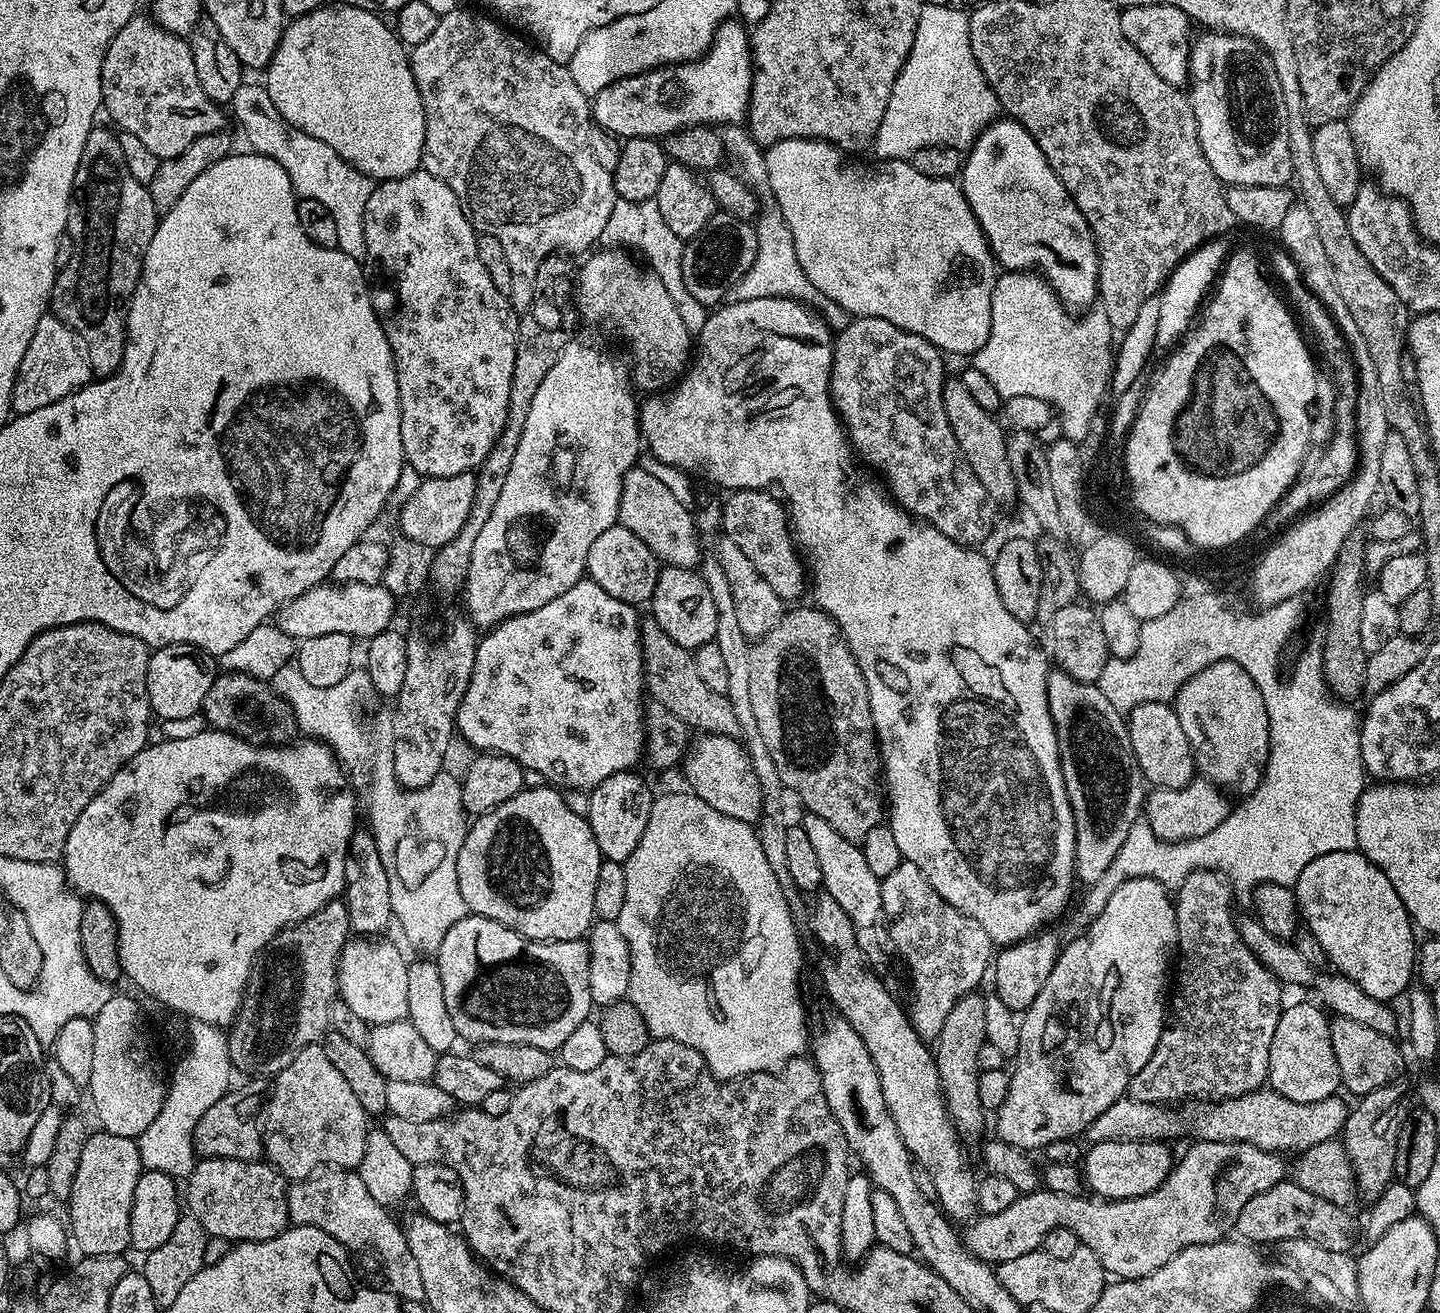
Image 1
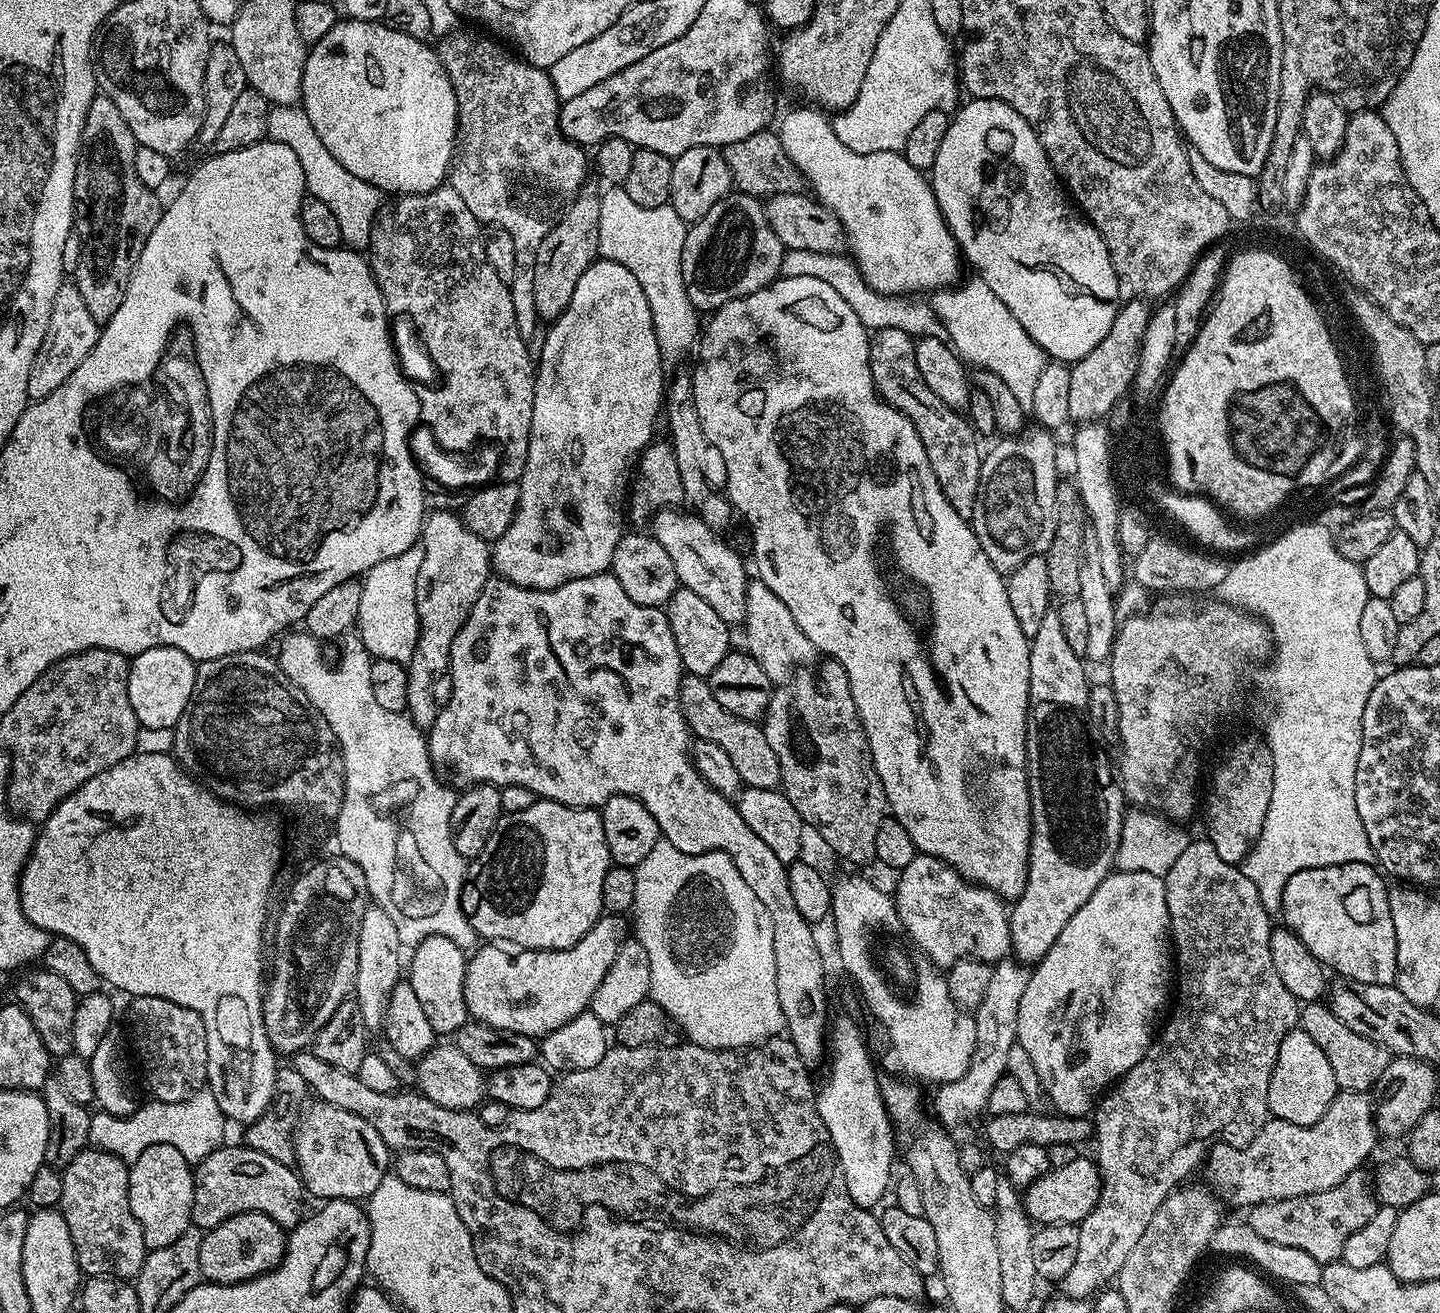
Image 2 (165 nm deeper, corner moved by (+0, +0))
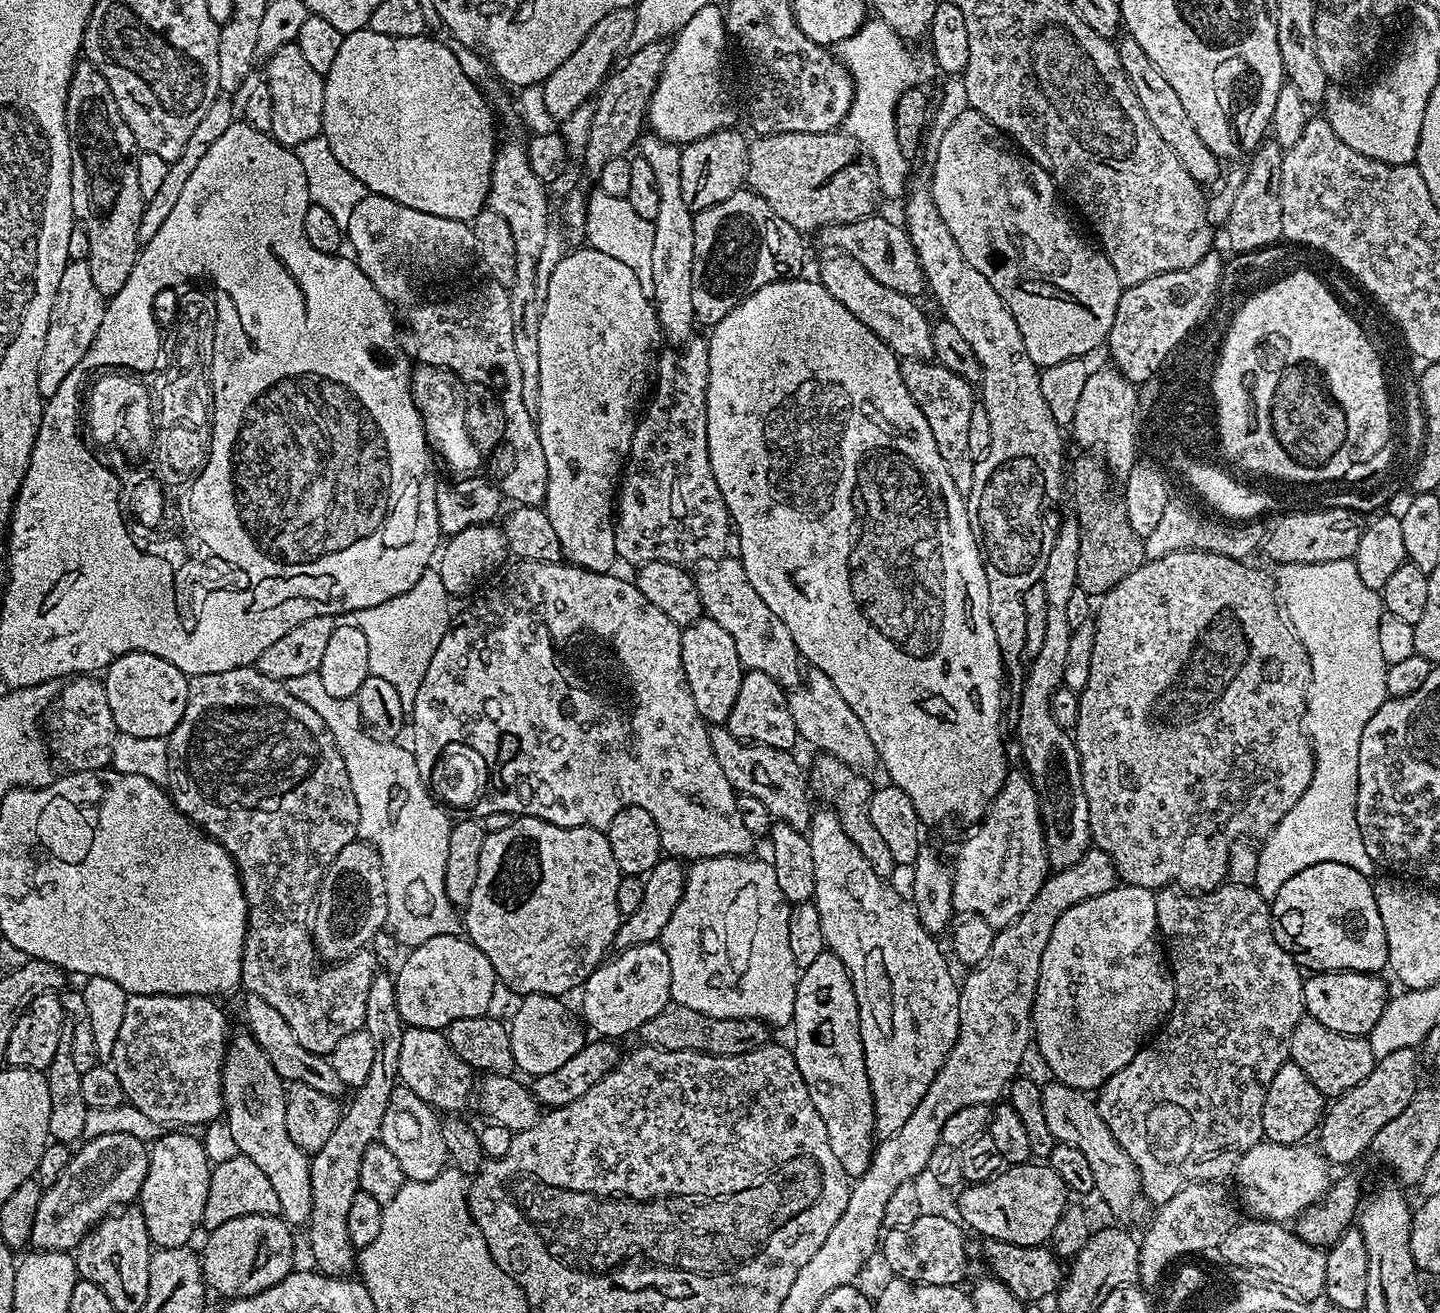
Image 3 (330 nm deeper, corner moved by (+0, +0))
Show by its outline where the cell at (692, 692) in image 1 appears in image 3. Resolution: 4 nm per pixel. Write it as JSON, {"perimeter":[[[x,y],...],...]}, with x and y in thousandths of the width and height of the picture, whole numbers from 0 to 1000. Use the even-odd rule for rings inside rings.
{"perimeter":[[[494,553],[492,555],[493,568],[496,571],[496,577],[499,577],[499,583],[501,583],[501,589],[507,596],[512,604],[526,608],[526,611],[532,611],[532,617],[542,628],[551,629],[551,632],[560,634],[564,627],[565,613],[561,613],[563,607],[563,594],[560,585],[550,577],[549,572],[544,570],[535,570],[531,567],[521,567],[507,559],[505,553]]]}

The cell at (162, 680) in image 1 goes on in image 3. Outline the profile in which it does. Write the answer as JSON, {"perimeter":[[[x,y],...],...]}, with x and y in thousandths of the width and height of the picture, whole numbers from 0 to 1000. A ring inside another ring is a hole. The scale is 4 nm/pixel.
{"perimeter":[[[91,497],[76,506],[71,517],[74,535],[76,535],[76,544],[79,544],[81,557],[83,559],[93,559],[93,562],[115,562],[121,556],[121,553],[126,550],[126,544],[129,544],[131,516],[124,510],[124,507],[115,504],[115,501],[110,501],[101,497]]]}

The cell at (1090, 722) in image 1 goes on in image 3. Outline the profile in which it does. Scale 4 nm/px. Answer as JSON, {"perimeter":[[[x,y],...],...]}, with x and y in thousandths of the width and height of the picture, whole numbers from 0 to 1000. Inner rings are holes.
{"perimeter":[[[740,392],[736,397],[736,404],[732,410],[732,416],[729,416],[729,426],[726,427],[724,442],[726,449],[726,487],[724,489],[721,501],[718,501],[713,506],[711,522],[707,527],[708,544],[706,547],[706,561],[711,569],[710,584],[722,605],[722,620],[725,622],[728,657],[733,663],[749,657],[755,650],[758,643],[757,617],[754,605],[751,602],[750,575],[747,563],[743,560],[742,555],[736,551],[731,536],[732,531],[737,526],[739,520],[740,495],[743,492],[745,479],[740,471],[740,462],[743,458],[743,452],[746,452],[749,447],[749,419],[751,416],[749,398],[747,392]]]}

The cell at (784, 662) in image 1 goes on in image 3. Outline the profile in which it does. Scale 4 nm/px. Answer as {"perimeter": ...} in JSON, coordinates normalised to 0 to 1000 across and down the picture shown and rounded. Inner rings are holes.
{"perimeter":[[[569,574],[566,577],[564,585],[563,582],[563,600],[565,604],[570,606],[572,612],[578,615],[582,620],[582,626],[585,626],[585,632],[590,635],[590,641],[599,647],[599,653],[604,657],[607,666],[615,669],[619,669],[624,664],[624,659],[621,657],[621,653],[618,651],[618,647],[615,645],[615,641],[610,636],[610,632],[607,630],[607,626],[604,626],[603,619],[603,612],[607,602],[607,597],[599,588],[594,588],[588,580],[574,574]]]}

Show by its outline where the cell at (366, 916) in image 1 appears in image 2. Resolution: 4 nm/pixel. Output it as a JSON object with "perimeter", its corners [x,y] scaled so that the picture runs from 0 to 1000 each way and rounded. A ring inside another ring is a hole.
{"perimeter":[[[256,688],[254,696],[251,698],[251,708],[249,708],[249,745],[246,756],[246,763],[251,769],[251,778],[254,778],[256,787],[261,788],[266,784],[271,757],[274,751],[278,749],[278,724],[279,720],[276,708],[271,696],[268,696],[268,693],[263,692],[261,688]]]}

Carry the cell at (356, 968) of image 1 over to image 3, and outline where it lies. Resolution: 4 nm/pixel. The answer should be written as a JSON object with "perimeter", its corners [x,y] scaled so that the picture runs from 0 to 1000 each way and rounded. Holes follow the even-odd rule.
{"perimeter":[[[281,782],[279,788],[279,800],[276,800],[276,823],[277,825],[281,826],[293,839],[296,839],[303,848],[306,848],[319,848],[322,844],[325,841],[325,834],[328,834],[329,823],[328,826],[329,815],[311,795],[310,788],[308,785],[301,783],[284,783]]]}

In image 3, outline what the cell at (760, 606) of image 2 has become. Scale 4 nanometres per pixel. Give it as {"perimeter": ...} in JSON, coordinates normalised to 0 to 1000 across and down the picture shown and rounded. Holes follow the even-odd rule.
{"perimeter":[[[564,510],[555,522],[547,527],[549,547],[551,547],[553,561],[561,567],[565,567],[569,574],[574,574],[588,580],[594,588],[602,589],[603,585],[609,584],[610,577],[607,565],[604,565],[604,559],[601,559],[601,553],[588,538],[588,532],[582,529],[579,519],[574,513]]]}

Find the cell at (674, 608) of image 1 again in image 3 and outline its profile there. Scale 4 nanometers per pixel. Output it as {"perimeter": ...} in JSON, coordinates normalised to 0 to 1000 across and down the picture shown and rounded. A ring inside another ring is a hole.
{"perimeter":[[[487,471],[473,481],[472,488],[474,489],[474,510],[476,510],[476,519],[479,519],[479,529],[482,529],[482,535],[485,538],[486,546],[494,553],[505,552],[507,541],[510,538],[510,532],[513,532],[513,522],[515,522],[515,516],[518,511],[513,501],[510,486],[507,486],[507,483],[504,483],[504,480],[499,477],[499,474]]]}

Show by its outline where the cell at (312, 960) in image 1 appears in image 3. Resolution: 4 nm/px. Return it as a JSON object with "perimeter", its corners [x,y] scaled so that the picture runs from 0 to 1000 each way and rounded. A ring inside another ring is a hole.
{"perimeter":[[[248,638],[238,644],[235,653],[229,657],[219,678],[218,694],[215,698],[217,720],[223,732],[242,731],[247,725],[253,724],[269,702],[268,672],[264,652],[258,644]]]}

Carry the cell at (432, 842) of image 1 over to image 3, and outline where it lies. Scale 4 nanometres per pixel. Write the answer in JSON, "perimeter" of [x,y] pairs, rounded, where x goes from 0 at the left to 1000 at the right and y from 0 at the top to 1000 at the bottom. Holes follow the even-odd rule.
{"perimeter":[[[221,512],[215,513],[210,513],[207,516],[201,516],[199,519],[201,529],[204,529],[204,532],[207,532],[207,535],[211,535],[213,538],[215,538],[215,541],[218,541],[218,544],[221,544],[221,547],[224,547],[224,550],[226,550],[226,553],[229,556],[229,559],[232,559],[232,565],[235,568],[235,571],[238,574],[238,577],[240,580],[240,589],[243,589],[243,599],[246,599],[246,608],[249,608],[249,637],[253,643],[258,644],[261,647],[261,650],[264,652],[265,657],[265,666],[268,672],[268,693],[269,694],[269,709],[272,709],[272,713],[278,719],[281,719],[281,723],[285,724],[291,720],[293,717],[299,717],[299,714],[304,714],[305,713],[319,713],[321,710],[321,698],[318,694],[317,689],[313,687],[313,684],[310,684],[310,650],[313,645],[313,632],[315,625],[311,625],[312,619],[310,618],[309,613],[303,610],[300,605],[295,592],[293,590],[292,583],[290,581],[289,575],[286,573],[285,569],[281,568],[277,570],[277,566],[271,564],[262,564],[255,554],[253,554],[253,548],[250,545],[250,542],[247,537],[247,532],[235,533],[230,531],[228,527],[224,522],[224,516]]]}

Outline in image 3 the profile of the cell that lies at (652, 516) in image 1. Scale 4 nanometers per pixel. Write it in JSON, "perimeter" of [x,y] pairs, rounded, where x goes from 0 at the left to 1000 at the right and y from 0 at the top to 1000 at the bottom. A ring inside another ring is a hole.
{"perimeter":[[[498,425],[494,428],[487,429],[483,433],[485,452],[488,455],[491,471],[499,474],[499,477],[501,477],[501,480],[504,480],[504,483],[507,483],[507,486],[510,486],[513,501],[519,511],[535,513],[535,516],[538,516],[538,519],[540,519],[542,523],[545,526],[553,523],[557,518],[557,512],[556,515],[557,500],[554,492],[551,492],[551,486],[549,486],[549,480],[546,480],[546,474],[543,474],[543,471],[540,471],[540,468],[538,468],[538,465],[535,465],[535,462],[532,462],[532,458],[529,458],[526,449],[524,449],[524,446],[521,446],[516,428],[513,425],[506,426]]]}

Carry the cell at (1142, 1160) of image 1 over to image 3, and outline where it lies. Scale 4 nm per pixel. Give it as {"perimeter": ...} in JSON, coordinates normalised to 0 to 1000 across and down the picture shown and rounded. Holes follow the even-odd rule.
{"perimeter":[[[725,885],[698,889],[690,899],[672,902],[667,909],[666,928],[673,936],[675,935],[681,941],[687,941],[687,945],[706,947],[710,950],[719,950],[730,945],[735,928],[738,928],[739,921],[743,917],[742,904]]]}

